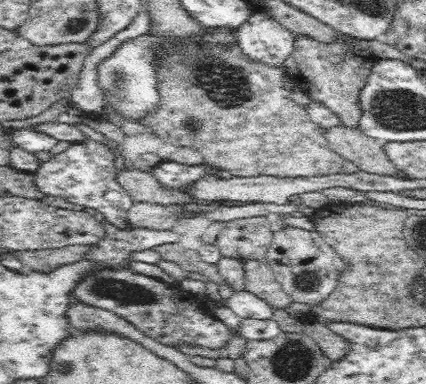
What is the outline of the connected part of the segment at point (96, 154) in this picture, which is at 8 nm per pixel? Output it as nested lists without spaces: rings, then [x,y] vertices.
[[[94,140],[86,141],[86,143],[72,144],[67,150],[56,154],[52,159],[43,163],[42,168],[33,174],[35,175],[37,185],[39,185],[39,189],[44,194],[62,196],[68,201],[76,203],[76,205],[84,205],[84,207],[98,210],[100,213],[104,213],[111,223],[119,225],[119,227],[126,227],[127,211],[133,201],[114,182],[114,175],[118,171],[114,166],[114,155],[112,157],[106,157],[106,155],[110,155],[110,151],[104,145],[98,145]]]

